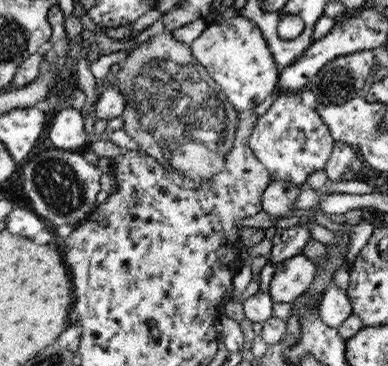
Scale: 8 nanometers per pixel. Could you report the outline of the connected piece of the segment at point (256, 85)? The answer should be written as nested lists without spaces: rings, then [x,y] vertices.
[[[237,16],[209,25],[189,46],[198,63],[209,72],[212,80],[227,96],[237,112],[241,114],[249,113],[257,105],[261,105],[269,95],[277,94],[280,67],[275,63],[272,51],[269,49],[269,44],[263,37],[261,30],[252,21],[249,21],[248,17]]]

